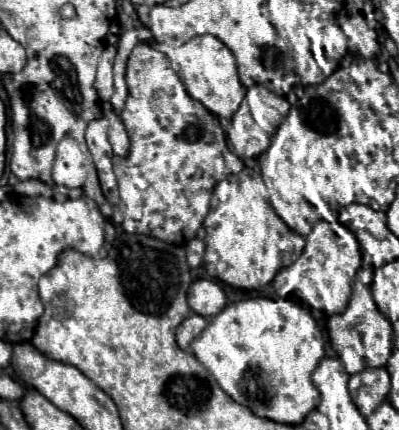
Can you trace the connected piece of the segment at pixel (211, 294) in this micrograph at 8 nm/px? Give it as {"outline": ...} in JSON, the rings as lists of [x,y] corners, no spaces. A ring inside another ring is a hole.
{"outline":[[[200,278],[189,286],[187,302],[195,314],[211,318],[225,306],[225,292],[217,281]]]}

